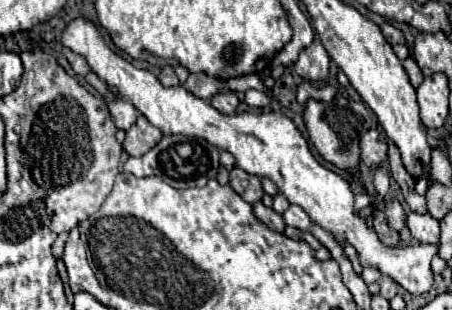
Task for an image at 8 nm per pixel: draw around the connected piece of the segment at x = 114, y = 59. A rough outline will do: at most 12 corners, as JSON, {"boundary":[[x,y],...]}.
{"boundary":[[84,18],[62,44],[164,134],[206,138],[362,266],[410,294],[436,246],[390,248],[284,114],[228,116],[114,54]]}

